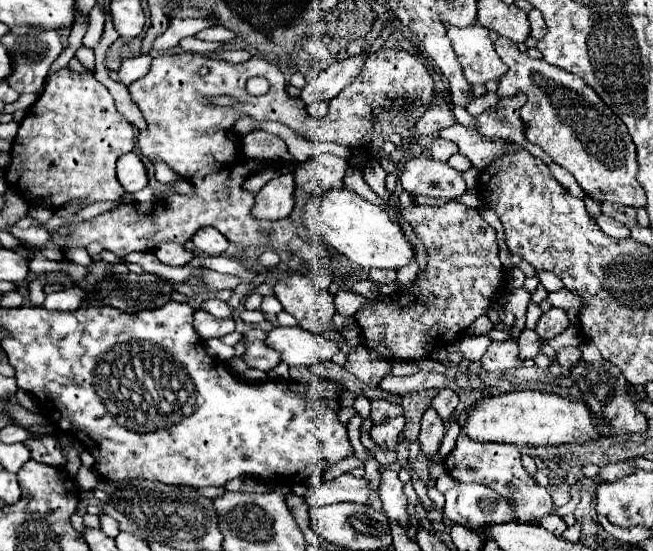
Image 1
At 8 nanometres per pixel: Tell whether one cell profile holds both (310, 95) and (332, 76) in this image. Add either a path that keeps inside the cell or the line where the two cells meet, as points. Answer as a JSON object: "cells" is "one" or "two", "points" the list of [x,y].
{"cells":"one","points":[[319,86]]}

